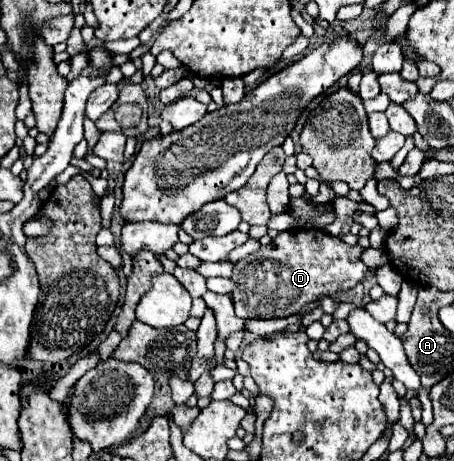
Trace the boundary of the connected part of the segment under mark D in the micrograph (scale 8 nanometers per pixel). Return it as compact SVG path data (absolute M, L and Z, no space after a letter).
M286 230L280 232L272 244L262 246L260 250L248 254L246 258L236 262L232 280L236 282L236 288L232 290L234 310L238 318L280 318L290 316L302 310L304 304L316 300L324 294L334 294L340 290L354 288L366 274L368 266L360 260L362 248L360 246L348 246L340 238L334 238L322 230Z

